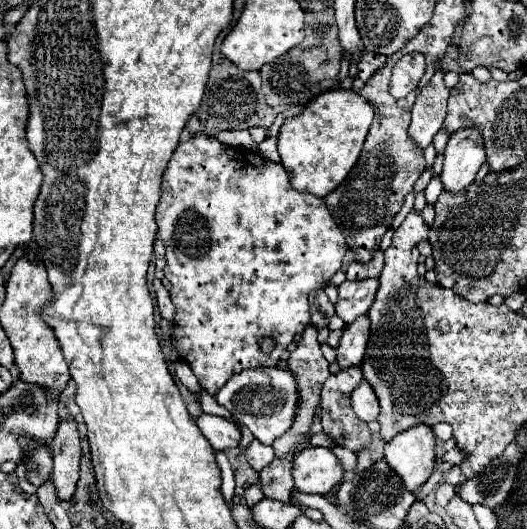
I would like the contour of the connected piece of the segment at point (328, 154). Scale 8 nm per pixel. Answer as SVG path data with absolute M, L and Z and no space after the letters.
M344 89L318 95L300 115L286 119L278 135L278 153L292 187L316 197L332 193L356 165L372 119L374 107L358 93Z

